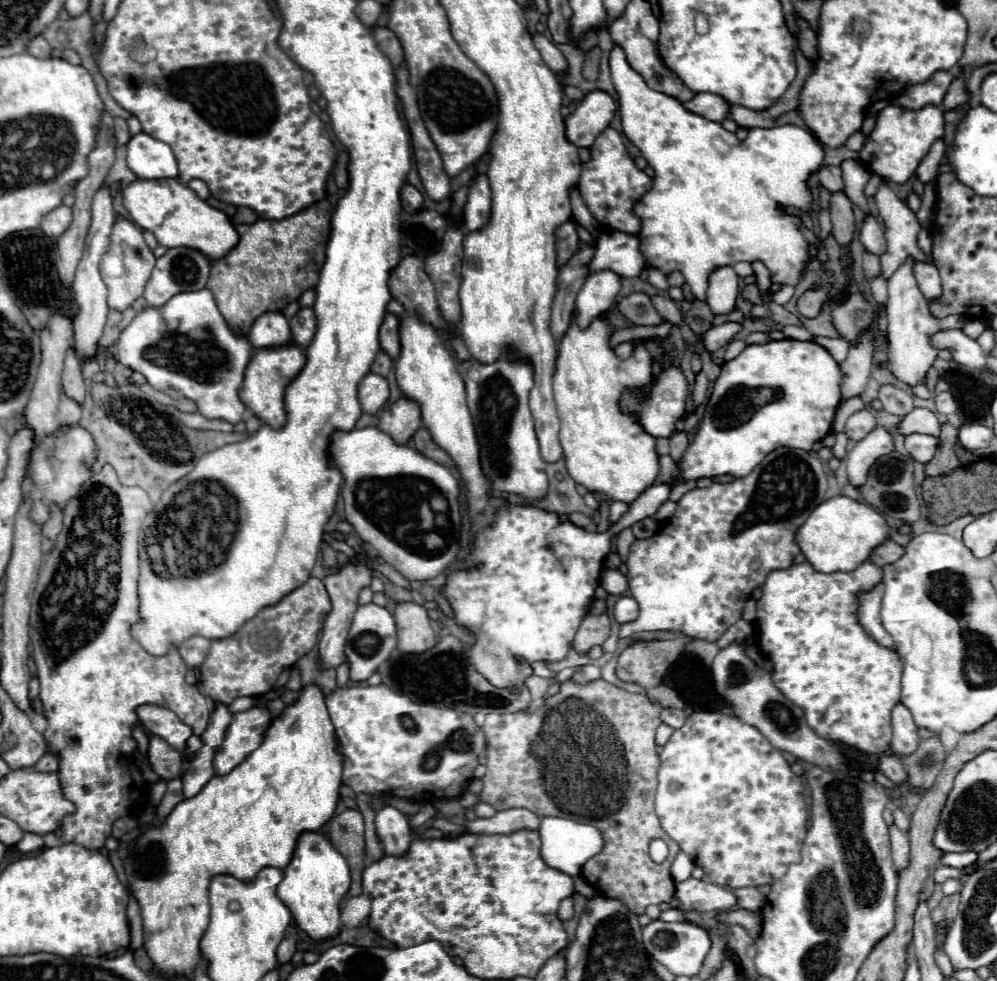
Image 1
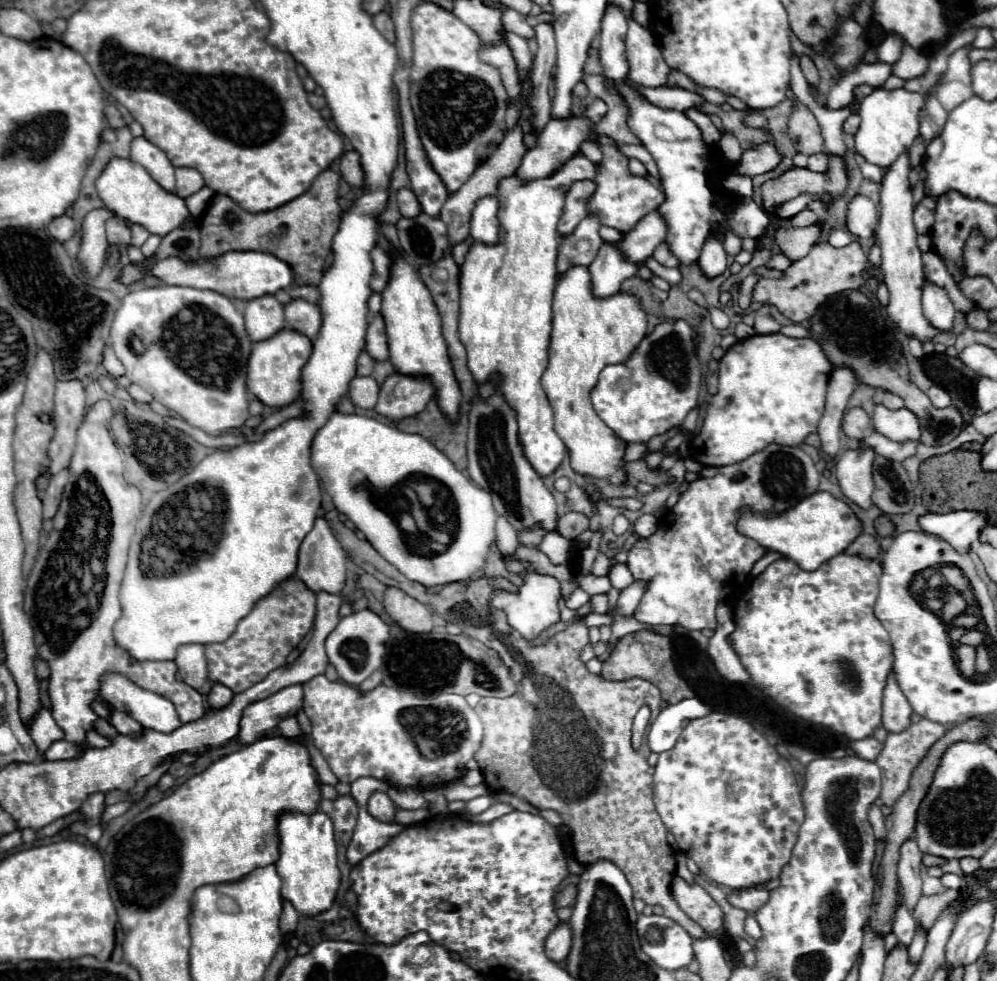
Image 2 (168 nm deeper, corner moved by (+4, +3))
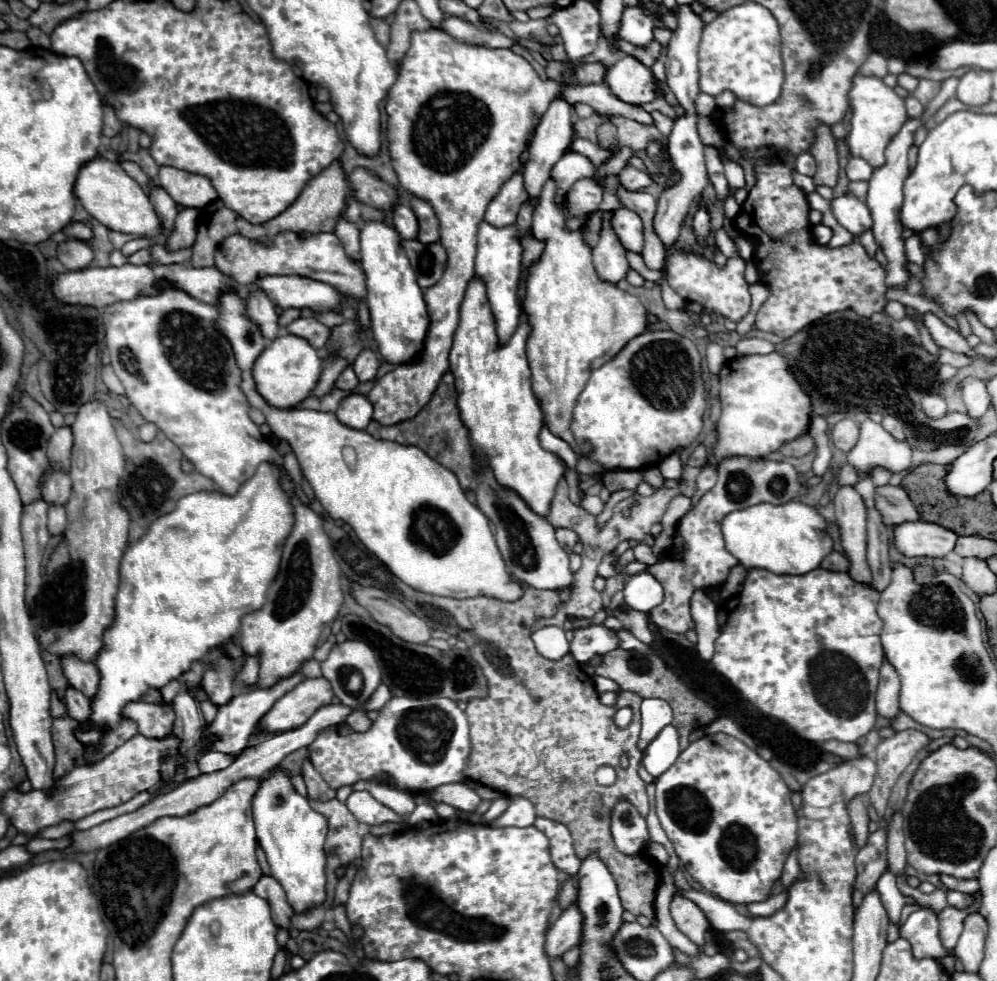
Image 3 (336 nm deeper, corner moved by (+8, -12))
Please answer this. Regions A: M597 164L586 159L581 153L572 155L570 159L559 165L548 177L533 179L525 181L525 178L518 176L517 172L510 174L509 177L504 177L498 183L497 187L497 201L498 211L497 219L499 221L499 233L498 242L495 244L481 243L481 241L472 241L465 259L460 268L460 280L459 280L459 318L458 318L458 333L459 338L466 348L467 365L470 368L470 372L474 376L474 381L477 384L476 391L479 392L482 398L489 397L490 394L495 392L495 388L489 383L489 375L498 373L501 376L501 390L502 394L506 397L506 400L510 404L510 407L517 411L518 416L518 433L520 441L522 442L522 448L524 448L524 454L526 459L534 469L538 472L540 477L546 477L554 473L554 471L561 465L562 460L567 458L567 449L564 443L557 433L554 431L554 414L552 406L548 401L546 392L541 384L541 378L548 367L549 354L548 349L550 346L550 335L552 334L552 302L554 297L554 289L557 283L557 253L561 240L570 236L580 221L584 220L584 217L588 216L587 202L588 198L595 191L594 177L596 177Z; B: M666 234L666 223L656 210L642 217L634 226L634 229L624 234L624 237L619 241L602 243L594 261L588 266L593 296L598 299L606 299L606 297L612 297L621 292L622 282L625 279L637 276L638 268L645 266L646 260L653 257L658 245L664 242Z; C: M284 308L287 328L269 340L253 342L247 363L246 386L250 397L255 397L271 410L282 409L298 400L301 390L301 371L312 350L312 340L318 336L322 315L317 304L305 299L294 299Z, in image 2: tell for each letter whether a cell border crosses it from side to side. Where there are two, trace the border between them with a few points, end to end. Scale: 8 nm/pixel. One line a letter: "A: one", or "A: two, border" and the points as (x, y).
A: two, border (593, 180), (577, 180), (567, 191), (563, 210), (556, 225), (557, 233), (562, 238)
B: two, border (615, 242), (614, 244), (619, 253), (638, 267)
C: two, border (287, 328), (292, 328), (311, 340)

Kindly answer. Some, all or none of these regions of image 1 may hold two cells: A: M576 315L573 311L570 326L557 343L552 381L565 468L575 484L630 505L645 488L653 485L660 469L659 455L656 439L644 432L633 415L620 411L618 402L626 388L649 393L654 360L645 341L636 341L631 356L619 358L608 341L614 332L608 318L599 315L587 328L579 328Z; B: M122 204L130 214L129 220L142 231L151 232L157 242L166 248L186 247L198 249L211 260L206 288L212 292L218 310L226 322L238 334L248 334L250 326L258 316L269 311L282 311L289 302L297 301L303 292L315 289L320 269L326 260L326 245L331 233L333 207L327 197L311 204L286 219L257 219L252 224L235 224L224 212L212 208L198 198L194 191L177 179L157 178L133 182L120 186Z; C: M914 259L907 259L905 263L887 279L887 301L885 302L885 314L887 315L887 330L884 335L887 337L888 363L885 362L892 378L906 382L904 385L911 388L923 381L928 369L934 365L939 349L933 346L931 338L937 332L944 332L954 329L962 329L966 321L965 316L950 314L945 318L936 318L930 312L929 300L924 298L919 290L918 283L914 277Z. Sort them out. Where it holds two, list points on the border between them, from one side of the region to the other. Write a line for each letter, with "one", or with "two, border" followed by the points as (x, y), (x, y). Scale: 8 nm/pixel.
A: one
B: two, border (233, 223), (238, 237), (237, 242), (224, 255), (211, 260)
C: one

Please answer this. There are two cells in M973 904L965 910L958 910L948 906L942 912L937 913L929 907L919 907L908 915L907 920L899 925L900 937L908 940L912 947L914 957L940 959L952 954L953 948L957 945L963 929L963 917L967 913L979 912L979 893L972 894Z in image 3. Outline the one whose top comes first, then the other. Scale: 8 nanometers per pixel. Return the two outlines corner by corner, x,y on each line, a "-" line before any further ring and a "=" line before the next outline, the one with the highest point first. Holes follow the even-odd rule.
977,892
971,896
973,896
974,902
972,906
965,910
958,910
958,908
948,906
938,913
940,940
948,951
953,951
960,934
962,934
963,917
966,917
967,913
979,912
979,893
=
919,907
899,925
900,937
908,940
914,957
940,959
952,954
940,940
938,913
929,907

